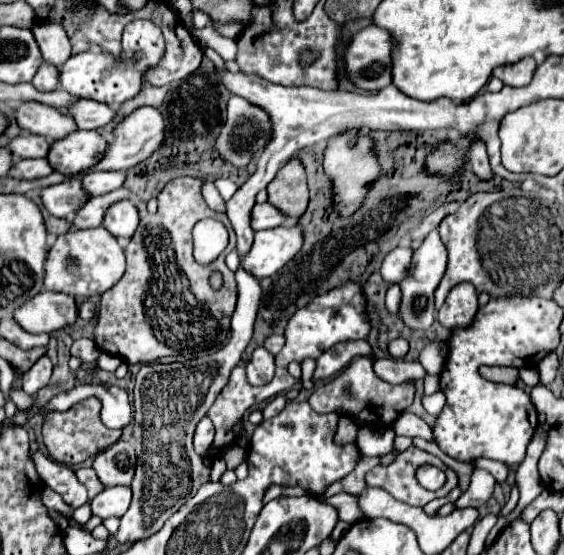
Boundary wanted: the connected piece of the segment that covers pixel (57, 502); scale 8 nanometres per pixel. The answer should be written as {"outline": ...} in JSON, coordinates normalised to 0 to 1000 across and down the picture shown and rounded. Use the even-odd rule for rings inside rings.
{"outline":[[[82,877],[73,888],[73,903],[85,915],[96,915],[108,923],[117,923],[126,917],[126,912],[121,912],[112,901],[110,895],[90,883],[87,877]]]}

